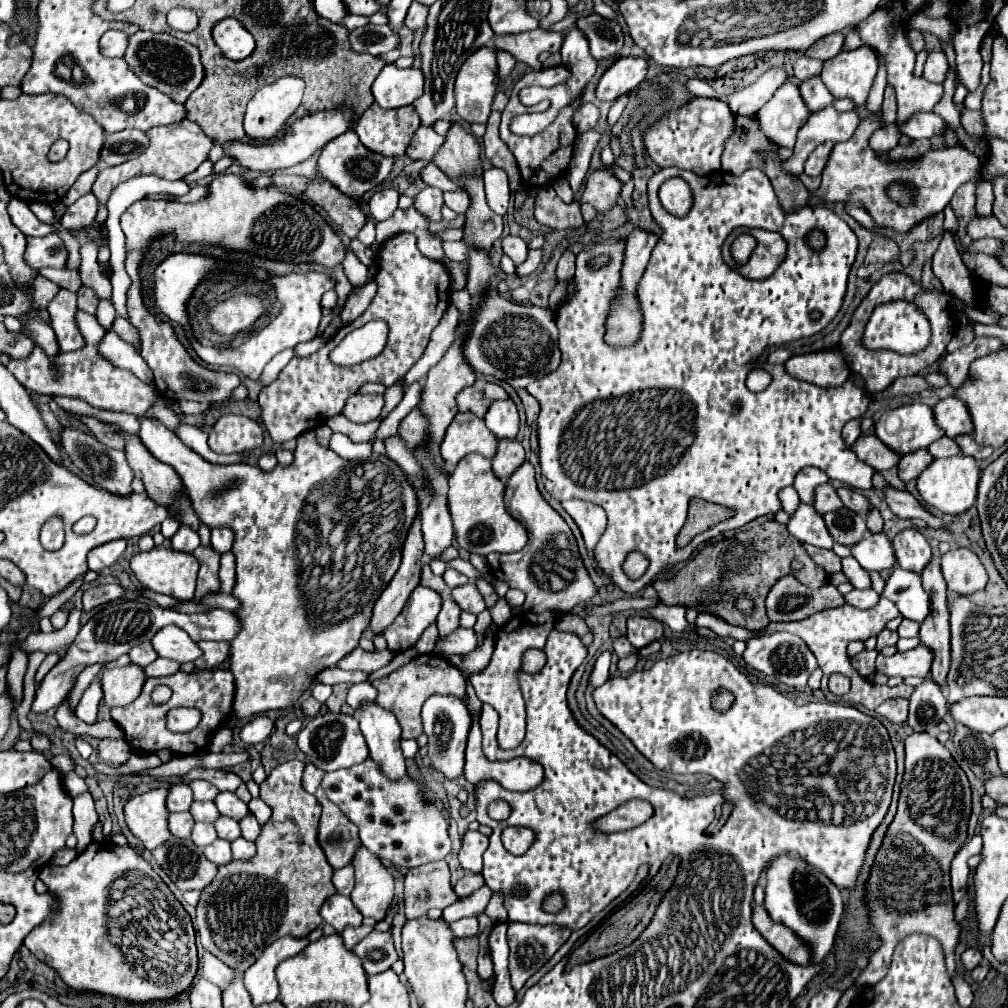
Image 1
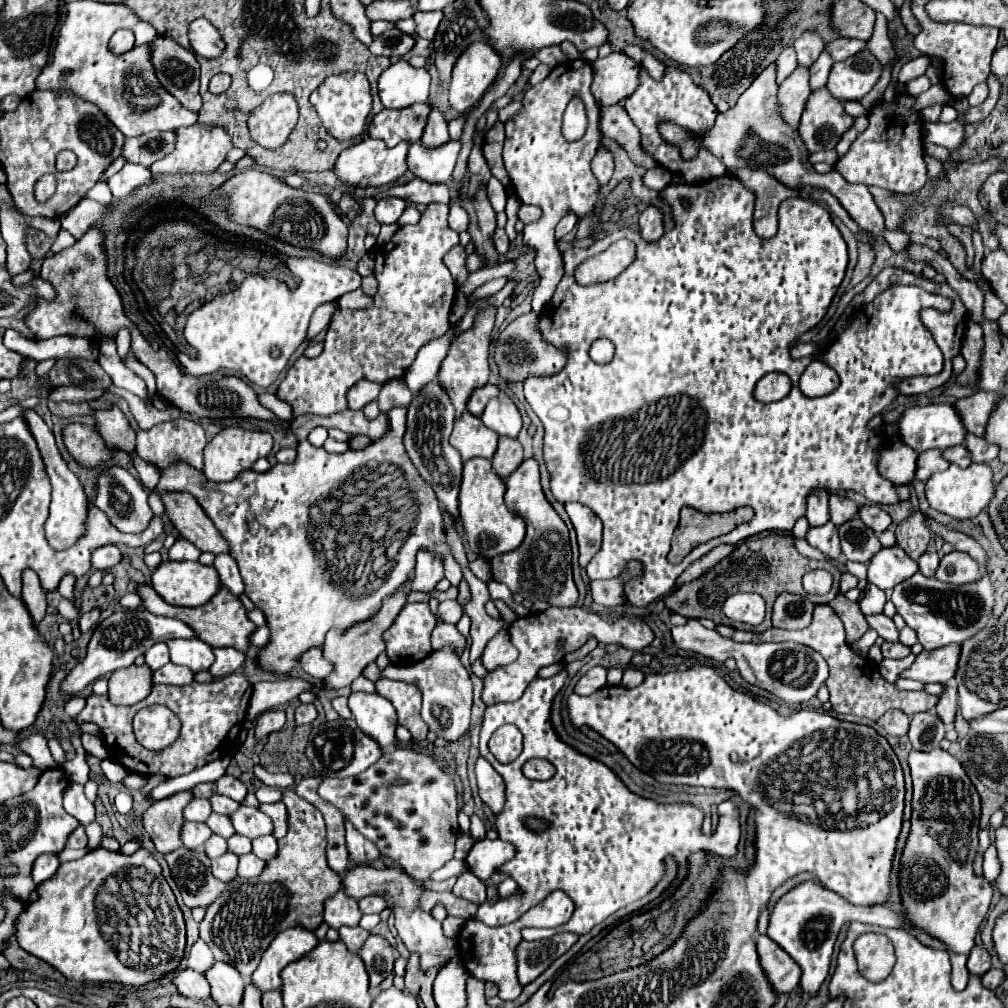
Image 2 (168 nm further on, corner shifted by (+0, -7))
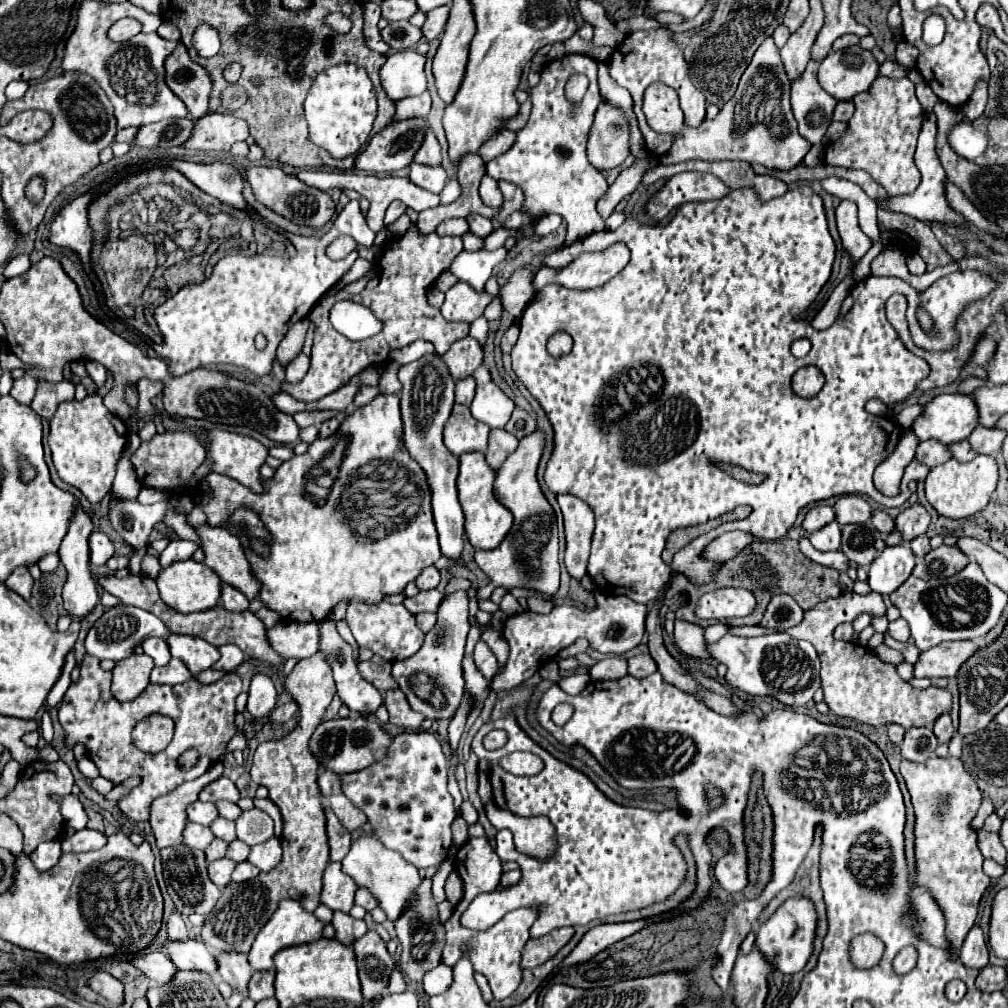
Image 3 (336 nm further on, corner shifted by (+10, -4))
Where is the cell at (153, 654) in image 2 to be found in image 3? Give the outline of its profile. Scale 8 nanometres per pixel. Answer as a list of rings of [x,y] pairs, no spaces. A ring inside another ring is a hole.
[[[147,638],[143,644],[143,650],[147,656],[153,658],[155,666],[163,666],[165,662],[171,660],[171,654],[169,654],[169,646],[163,638]]]

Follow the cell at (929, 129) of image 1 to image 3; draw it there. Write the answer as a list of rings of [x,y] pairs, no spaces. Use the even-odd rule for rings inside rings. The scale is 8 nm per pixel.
[[[959,122],[947,132],[947,142],[959,156],[967,160],[977,160],[985,152],[989,138],[967,122]]]

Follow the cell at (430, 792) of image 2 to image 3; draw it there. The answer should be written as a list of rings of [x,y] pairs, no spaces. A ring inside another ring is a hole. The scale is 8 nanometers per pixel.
[[[403,732],[395,736],[381,760],[359,772],[339,776],[339,784],[351,804],[363,810],[373,834],[385,848],[401,852],[417,868],[429,868],[445,860],[449,850],[445,842],[451,846],[451,822],[457,812],[447,790],[447,758],[435,734]]]

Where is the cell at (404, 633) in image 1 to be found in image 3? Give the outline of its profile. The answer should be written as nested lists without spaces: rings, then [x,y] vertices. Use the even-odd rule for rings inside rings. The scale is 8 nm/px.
[[[385,600],[375,606],[349,604],[345,620],[361,648],[369,648],[373,654],[391,662],[413,656],[421,648],[423,638],[425,638],[425,634],[417,628],[415,616],[403,604],[389,604]]]

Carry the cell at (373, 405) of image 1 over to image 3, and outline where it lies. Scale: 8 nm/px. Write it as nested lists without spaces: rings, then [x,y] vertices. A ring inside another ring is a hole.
[[[389,362],[385,366],[385,370],[379,376],[379,392],[381,394],[399,394],[401,392],[401,382],[397,378],[399,368],[401,366],[397,362]]]

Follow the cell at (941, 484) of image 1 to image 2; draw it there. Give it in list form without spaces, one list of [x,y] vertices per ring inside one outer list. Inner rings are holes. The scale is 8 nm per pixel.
[[[973,463],[967,469],[961,469],[959,465],[949,465],[947,471],[935,473],[927,481],[927,501],[933,509],[953,517],[953,519],[973,519],[977,517],[987,503],[995,497],[995,483],[993,483],[993,469],[985,463]]]

